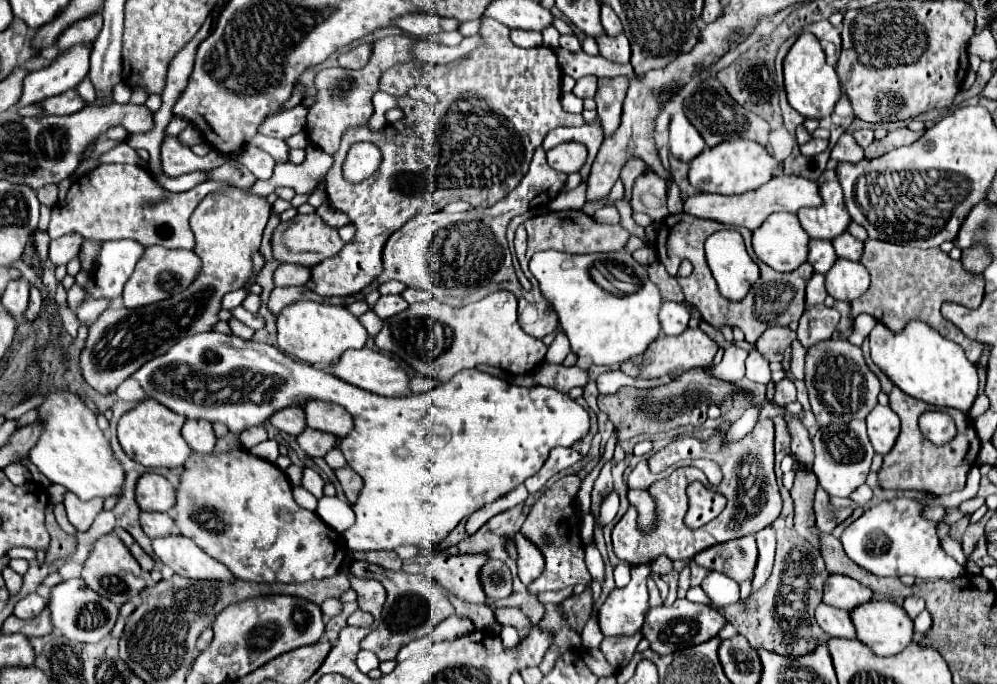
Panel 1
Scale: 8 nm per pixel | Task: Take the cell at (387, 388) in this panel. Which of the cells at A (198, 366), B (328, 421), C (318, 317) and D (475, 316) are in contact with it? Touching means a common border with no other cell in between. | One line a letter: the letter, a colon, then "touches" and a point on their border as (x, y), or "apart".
A: touches (363, 388)
B: apart
C: touches (345, 351)
D: touches (389, 354)

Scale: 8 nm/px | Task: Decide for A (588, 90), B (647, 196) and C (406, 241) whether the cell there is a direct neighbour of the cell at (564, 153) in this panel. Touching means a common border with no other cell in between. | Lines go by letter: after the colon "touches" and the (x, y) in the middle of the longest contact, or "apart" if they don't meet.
A: apart
B: apart
C: touches (554, 168)

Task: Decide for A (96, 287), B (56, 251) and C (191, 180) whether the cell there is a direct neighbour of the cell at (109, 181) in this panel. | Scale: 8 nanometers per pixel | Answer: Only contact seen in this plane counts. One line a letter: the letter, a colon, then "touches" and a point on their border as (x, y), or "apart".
A: touches (126, 238)
B: touches (69, 232)
C: touches (171, 190)

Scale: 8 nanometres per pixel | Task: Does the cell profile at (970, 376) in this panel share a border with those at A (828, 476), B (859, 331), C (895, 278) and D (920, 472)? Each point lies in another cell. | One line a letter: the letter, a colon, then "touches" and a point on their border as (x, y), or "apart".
A: apart
B: touches (872, 329)
C: touches (936, 330)
D: touches (914, 397)

